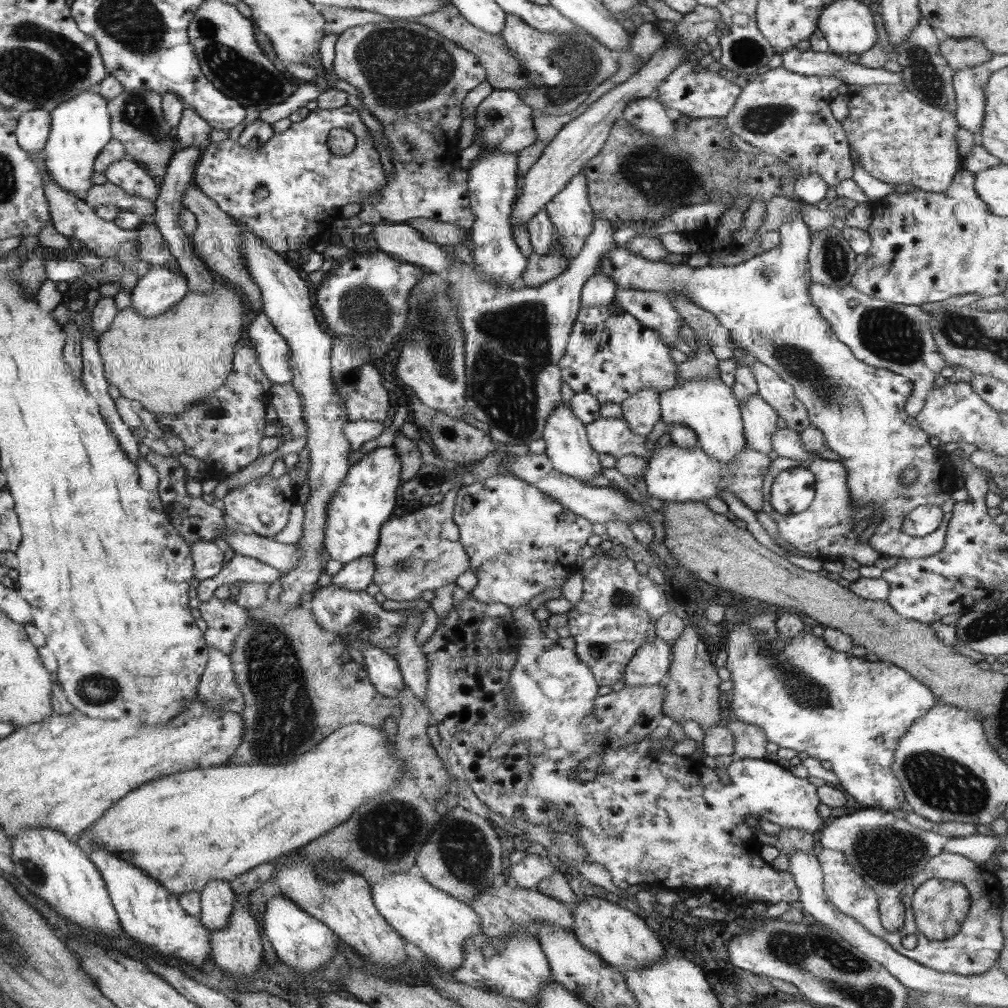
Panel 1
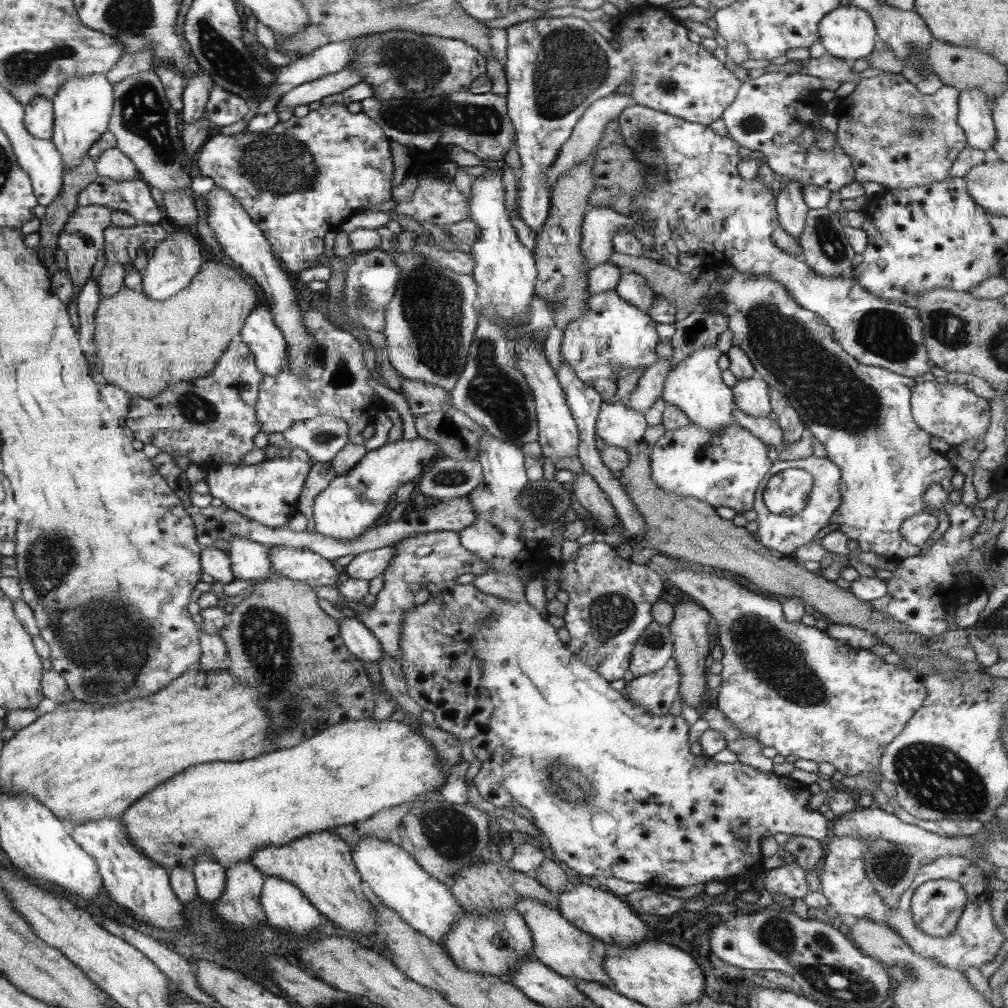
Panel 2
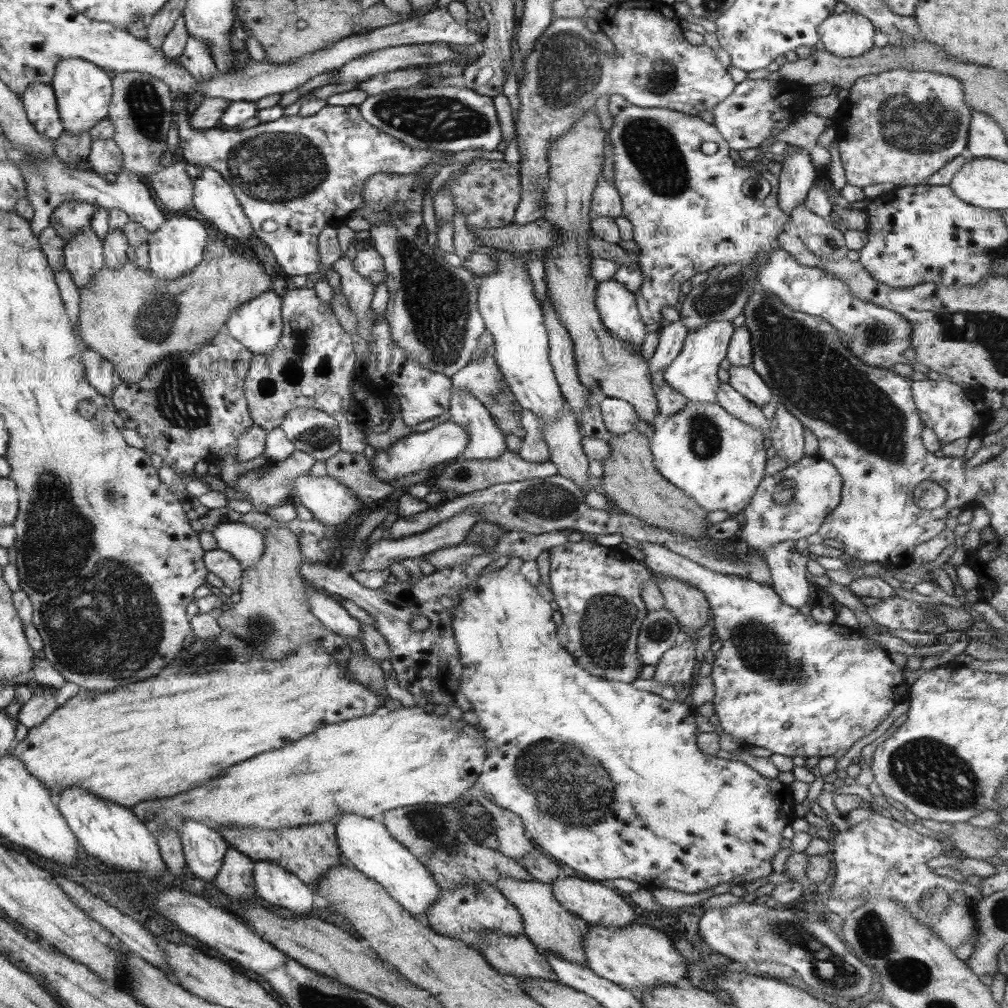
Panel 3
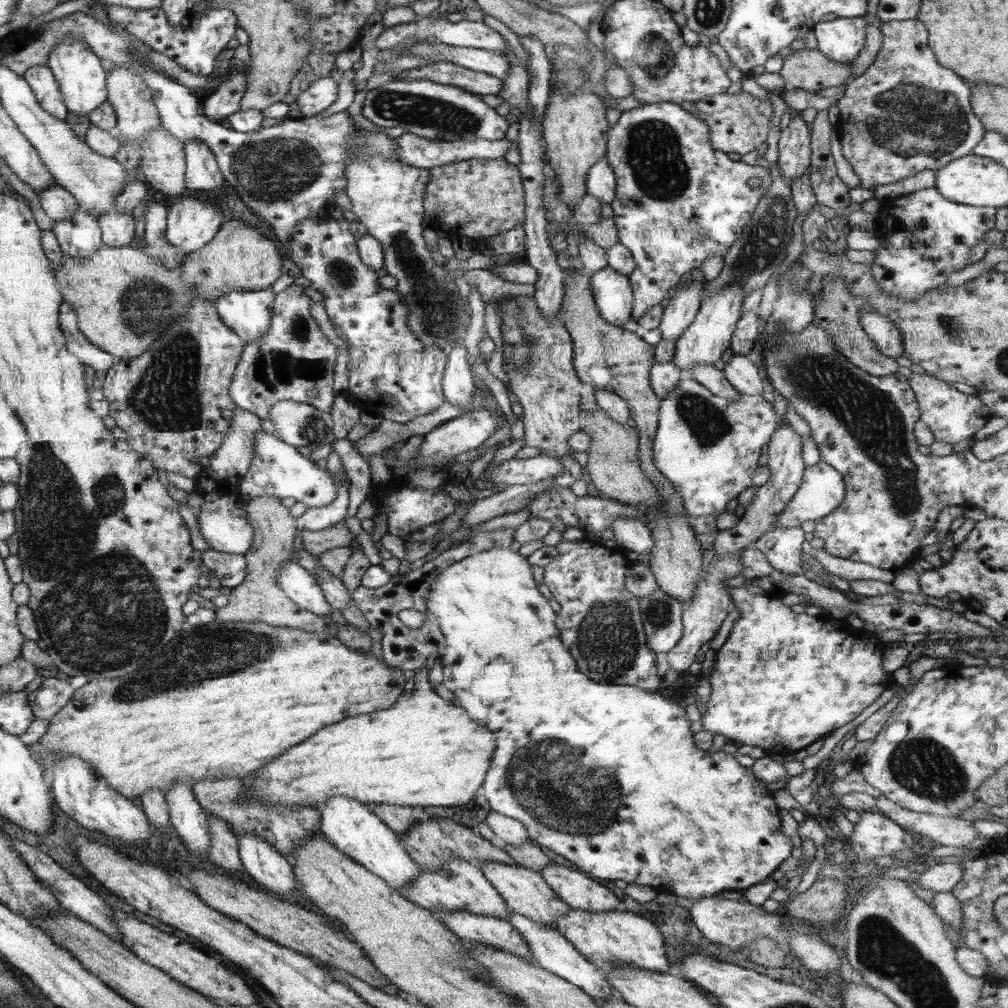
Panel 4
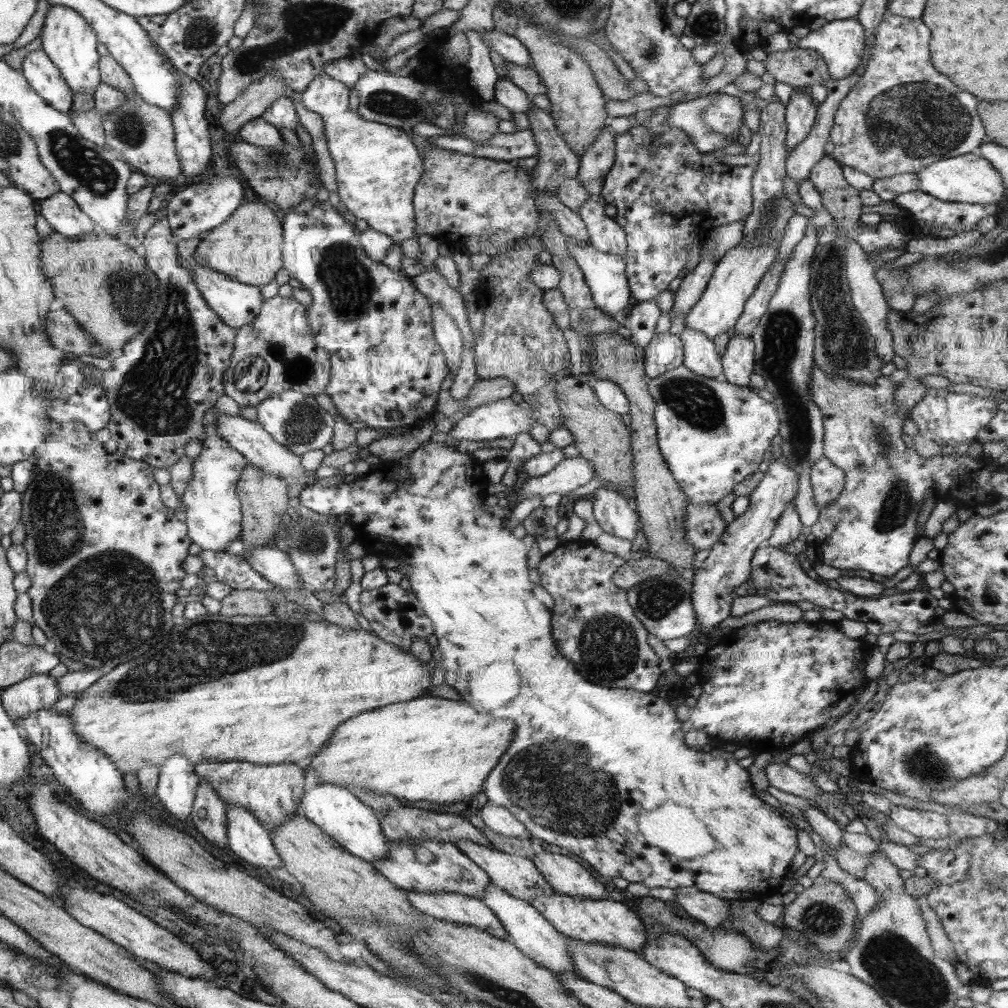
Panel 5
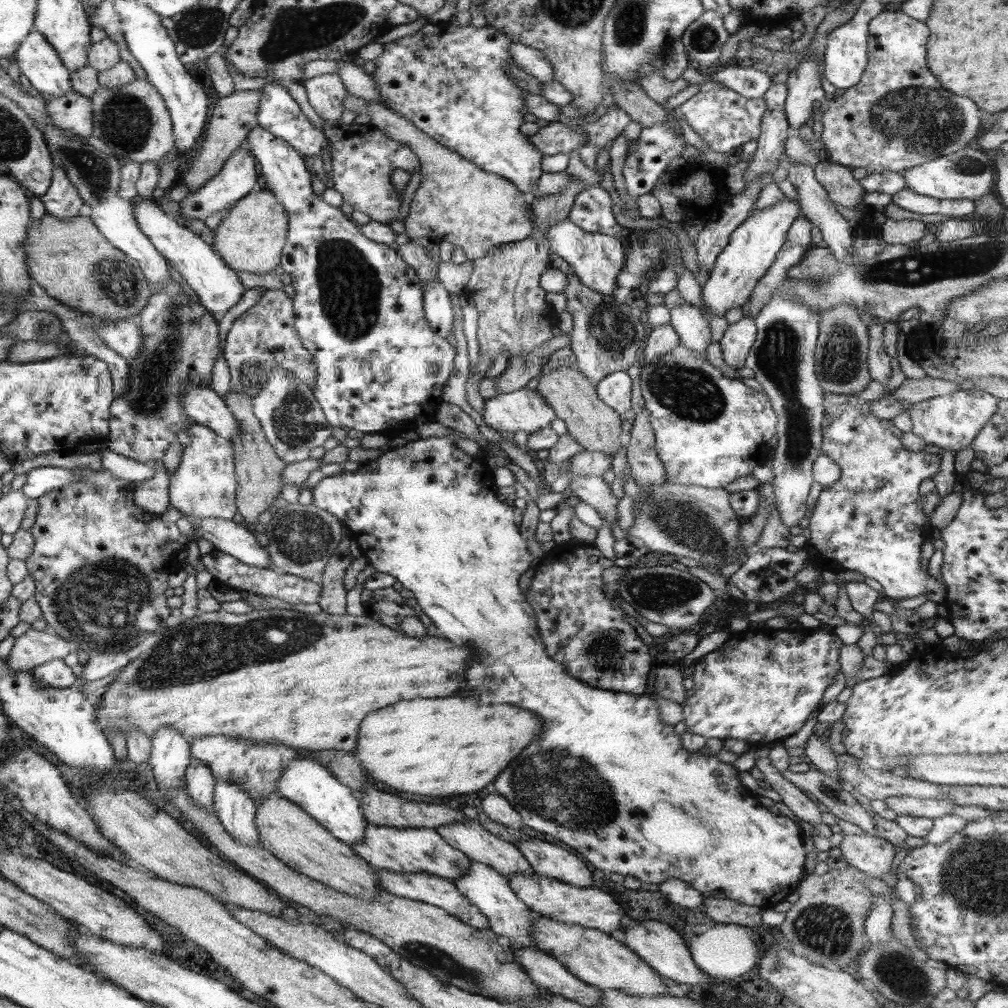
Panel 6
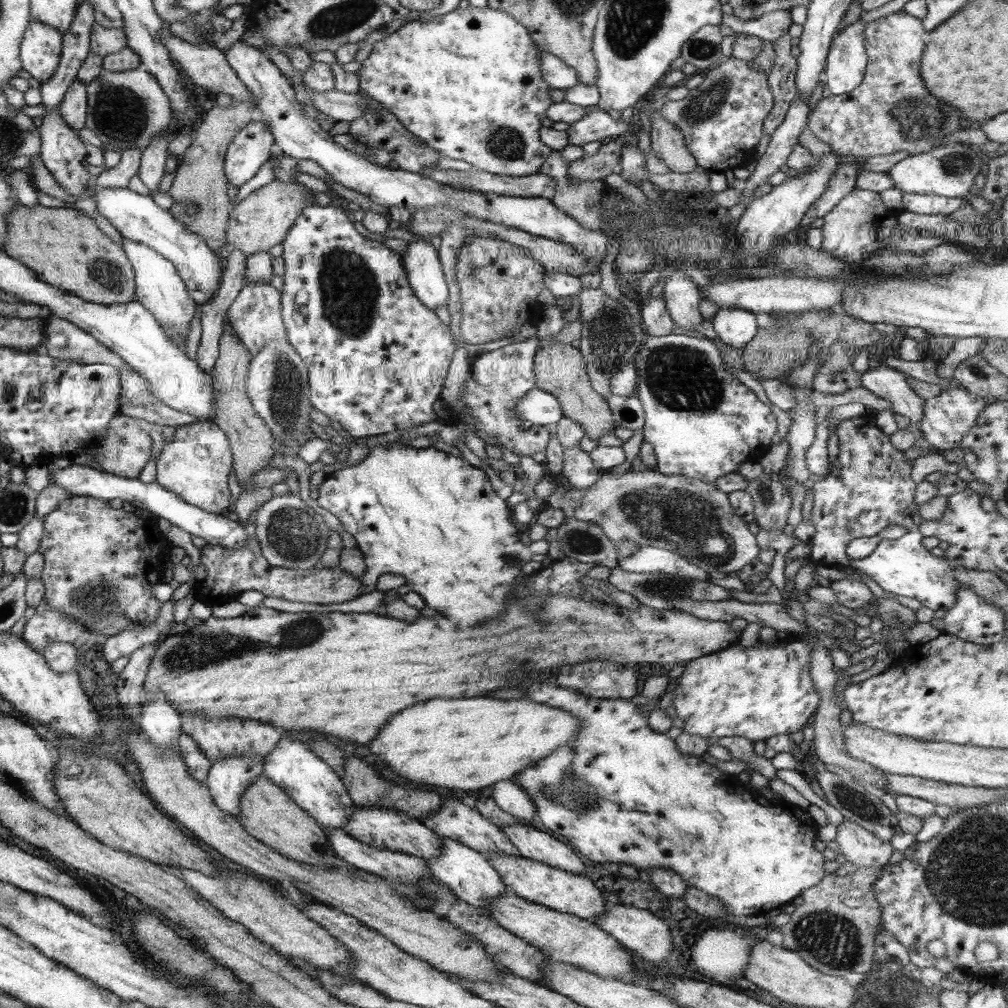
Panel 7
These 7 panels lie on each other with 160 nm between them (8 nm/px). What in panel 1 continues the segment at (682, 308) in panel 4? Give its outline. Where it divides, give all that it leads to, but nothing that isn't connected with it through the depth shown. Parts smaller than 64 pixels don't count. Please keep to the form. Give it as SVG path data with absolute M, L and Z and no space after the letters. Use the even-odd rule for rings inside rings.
M644 389L629 396L621 404L623 419L634 434L648 436L661 419L659 394L655 390Z

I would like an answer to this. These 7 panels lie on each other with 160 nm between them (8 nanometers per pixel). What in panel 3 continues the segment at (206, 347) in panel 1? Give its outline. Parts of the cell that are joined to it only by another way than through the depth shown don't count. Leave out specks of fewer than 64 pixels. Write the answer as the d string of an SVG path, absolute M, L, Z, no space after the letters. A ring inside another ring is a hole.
M218 239L206 245L205 261L180 278L161 280L152 270L138 268L136 260L126 260L115 270L104 266L80 290L79 300L83 341L109 360L128 384L146 378L158 361L206 346L222 332L233 310L272 286L253 249L240 254Z

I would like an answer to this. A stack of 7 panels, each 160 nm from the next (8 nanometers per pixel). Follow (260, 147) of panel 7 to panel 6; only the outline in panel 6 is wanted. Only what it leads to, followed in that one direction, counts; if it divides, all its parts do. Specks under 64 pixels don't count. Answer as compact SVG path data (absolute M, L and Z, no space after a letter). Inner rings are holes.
M245 143L225 162L224 168L216 177L206 182L198 192L187 194L179 202L181 204L181 214L185 218L196 218L204 221L208 216L212 216L218 211L229 210L241 198L248 197L250 193L258 191L262 183L259 164L256 165L255 158L256 155L252 153L252 150Z

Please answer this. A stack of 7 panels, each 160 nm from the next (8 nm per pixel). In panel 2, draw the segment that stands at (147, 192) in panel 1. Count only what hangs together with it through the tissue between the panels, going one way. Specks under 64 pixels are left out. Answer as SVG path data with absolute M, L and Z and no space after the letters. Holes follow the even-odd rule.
M112 148L105 150L95 161L99 176L111 178L118 182L139 178L139 172L133 163L121 150Z

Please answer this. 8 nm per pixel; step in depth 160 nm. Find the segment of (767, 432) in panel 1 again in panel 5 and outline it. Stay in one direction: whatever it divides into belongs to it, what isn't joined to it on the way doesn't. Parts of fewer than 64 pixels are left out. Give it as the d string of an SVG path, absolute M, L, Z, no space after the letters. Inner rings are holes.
M735 334L721 357L725 380L738 386L750 386L754 370L755 344L750 336Z

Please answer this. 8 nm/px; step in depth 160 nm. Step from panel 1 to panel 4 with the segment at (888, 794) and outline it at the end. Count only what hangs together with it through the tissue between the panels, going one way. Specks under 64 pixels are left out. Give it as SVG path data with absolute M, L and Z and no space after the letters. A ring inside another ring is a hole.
M618 517L612 523L610 533L622 550L638 554L650 554L653 551L655 544L650 529L636 519ZM746 585L730 587L730 597L734 607L738 609L738 618L732 625L732 630L728 635L728 640L719 648L720 654L715 655L715 663L713 671L709 676L711 684L710 701L706 704L708 709L702 715L703 730L714 734L719 734L732 742L741 745L750 745L763 748L767 754L788 756L795 754L799 750L806 749L816 741L825 740L836 728L848 724L857 716L862 714L870 704L872 704L884 690L888 684L893 681L892 673L887 672L882 665L883 641L880 641L874 632L866 631L866 629L856 630L850 626L846 618L836 619L830 614L827 616L812 616L807 613L796 613L790 607L784 606L781 599L772 598L768 592L764 592L762 587Z

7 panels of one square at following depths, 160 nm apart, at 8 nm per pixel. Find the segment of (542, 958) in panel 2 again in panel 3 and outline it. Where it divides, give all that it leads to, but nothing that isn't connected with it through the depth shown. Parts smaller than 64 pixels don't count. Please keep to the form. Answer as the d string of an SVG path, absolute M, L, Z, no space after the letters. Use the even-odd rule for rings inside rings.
M499 878L496 888L513 904L522 915L524 935L530 939L532 944L542 953L560 955L572 964L588 967L584 948L582 948L582 937L586 935L589 924L582 918L573 915L566 910L553 895L551 884L539 882L538 880L518 880L517 878Z

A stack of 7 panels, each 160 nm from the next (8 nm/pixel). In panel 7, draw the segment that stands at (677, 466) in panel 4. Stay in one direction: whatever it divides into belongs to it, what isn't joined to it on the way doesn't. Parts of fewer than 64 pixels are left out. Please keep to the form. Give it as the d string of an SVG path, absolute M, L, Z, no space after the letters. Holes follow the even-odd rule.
M683 333L649 336L634 355L633 363L638 373L635 394L642 401L644 438L653 446L657 472L714 484L726 474L737 473L742 463L759 463L773 444L772 436L776 434L778 425L771 407L761 402L735 374L726 371L722 357L714 340Z

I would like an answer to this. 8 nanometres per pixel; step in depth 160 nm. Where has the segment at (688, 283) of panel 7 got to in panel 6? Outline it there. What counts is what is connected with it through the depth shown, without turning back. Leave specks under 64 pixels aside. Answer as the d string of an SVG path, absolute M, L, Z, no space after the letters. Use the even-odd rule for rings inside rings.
M685 302L680 307L670 309L671 321L670 324L678 333L682 346L693 350L694 354L705 358L706 348L712 342L710 325L703 311Z

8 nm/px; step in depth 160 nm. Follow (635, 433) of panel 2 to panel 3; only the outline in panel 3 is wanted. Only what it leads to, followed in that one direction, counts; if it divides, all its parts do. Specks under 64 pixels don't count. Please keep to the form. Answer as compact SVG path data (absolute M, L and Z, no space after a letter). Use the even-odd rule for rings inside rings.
M606 396L599 399L602 420L608 432L624 434L636 429L636 425L641 418L629 402Z

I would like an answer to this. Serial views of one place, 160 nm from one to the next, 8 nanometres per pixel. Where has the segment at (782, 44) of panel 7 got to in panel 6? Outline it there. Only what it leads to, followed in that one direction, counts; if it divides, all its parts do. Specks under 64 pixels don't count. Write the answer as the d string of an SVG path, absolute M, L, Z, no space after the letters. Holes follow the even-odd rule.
M773 83L763 97L768 108L762 116L761 133L756 139L757 149L743 174L745 184L779 167L779 160L785 152L785 142L789 137L790 127L784 113L787 85Z

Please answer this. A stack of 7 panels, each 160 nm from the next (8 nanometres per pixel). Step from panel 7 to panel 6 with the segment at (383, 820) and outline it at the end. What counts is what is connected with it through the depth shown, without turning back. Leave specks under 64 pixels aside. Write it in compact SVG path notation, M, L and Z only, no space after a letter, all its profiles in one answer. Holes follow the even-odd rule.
M367 824L365 837L352 850L377 870L435 874L453 881L469 870L471 860L457 848L450 846L438 831L430 828L396 828Z

